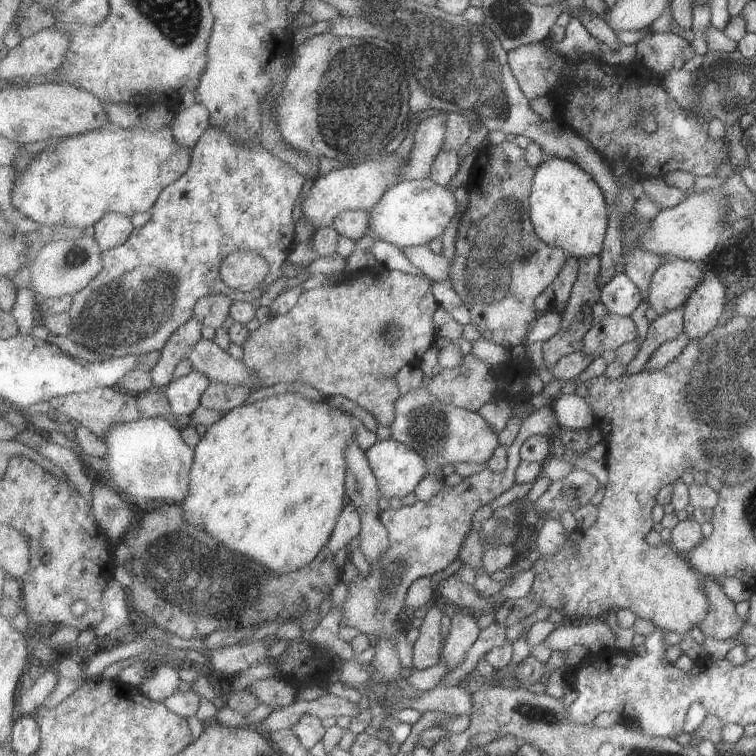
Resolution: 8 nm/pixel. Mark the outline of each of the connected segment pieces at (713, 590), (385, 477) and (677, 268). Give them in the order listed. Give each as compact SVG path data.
M702 579L702 588L708 598L708 611L698 624L699 630L705 637L720 641L737 635L747 622L735 612L734 602L727 598L717 580Z
M379 439L369 450L366 450L371 468L375 473L380 488L380 495L392 504L399 503L417 488L429 470L427 460L416 450L410 449L406 444L395 439Z
M669 258L657 270L653 272L649 286L646 290L648 306L655 312L656 316L683 306L693 289L702 281L702 268L697 262L684 261L683 259Z

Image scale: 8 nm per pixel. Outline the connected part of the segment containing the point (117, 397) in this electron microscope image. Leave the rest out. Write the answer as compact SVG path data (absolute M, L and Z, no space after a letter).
M99 387L86 393L73 393L50 400L51 408L57 413L63 413L77 423L87 427L94 436L102 441L109 434L110 429L119 423L133 422L144 416L138 404L138 395L121 394L109 387Z

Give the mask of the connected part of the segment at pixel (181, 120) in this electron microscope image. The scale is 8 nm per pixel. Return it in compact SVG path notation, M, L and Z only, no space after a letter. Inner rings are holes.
M193 104L186 109L182 109L176 116L172 133L182 147L192 150L211 126L212 120L209 109L203 104Z

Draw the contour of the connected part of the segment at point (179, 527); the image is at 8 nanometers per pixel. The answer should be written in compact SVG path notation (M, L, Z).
M168 503L147 514L141 511L137 524L133 526L125 542L134 550L128 566L125 567L133 574L129 595L143 623L155 624L182 639L191 640L191 638L205 639L210 634L222 630L253 629L261 627L264 623L282 624L293 621L300 626L302 637L288 641L289 646L277 657L275 666L283 679L291 681L301 690L321 687L323 684L329 685L331 673L339 671L334 667L334 662L325 656L333 652L323 651L315 643L310 642L313 631L322 621L319 604L328 598L328 594L331 595L333 588L341 582L342 569L339 571L335 554L329 547L322 548L318 557L308 567L278 575L277 572L269 571L264 564L251 562L249 558L239 556L225 544L217 542L203 527L191 524L185 516L181 503Z

